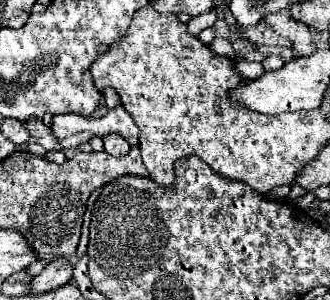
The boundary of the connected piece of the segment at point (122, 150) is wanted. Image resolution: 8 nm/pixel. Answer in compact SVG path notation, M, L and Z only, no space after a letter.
M112 134L112 136L106 136L106 138L104 138L104 150L106 150L110 156L122 158L122 156L126 156L126 152L130 152L130 144L128 144L122 136Z

